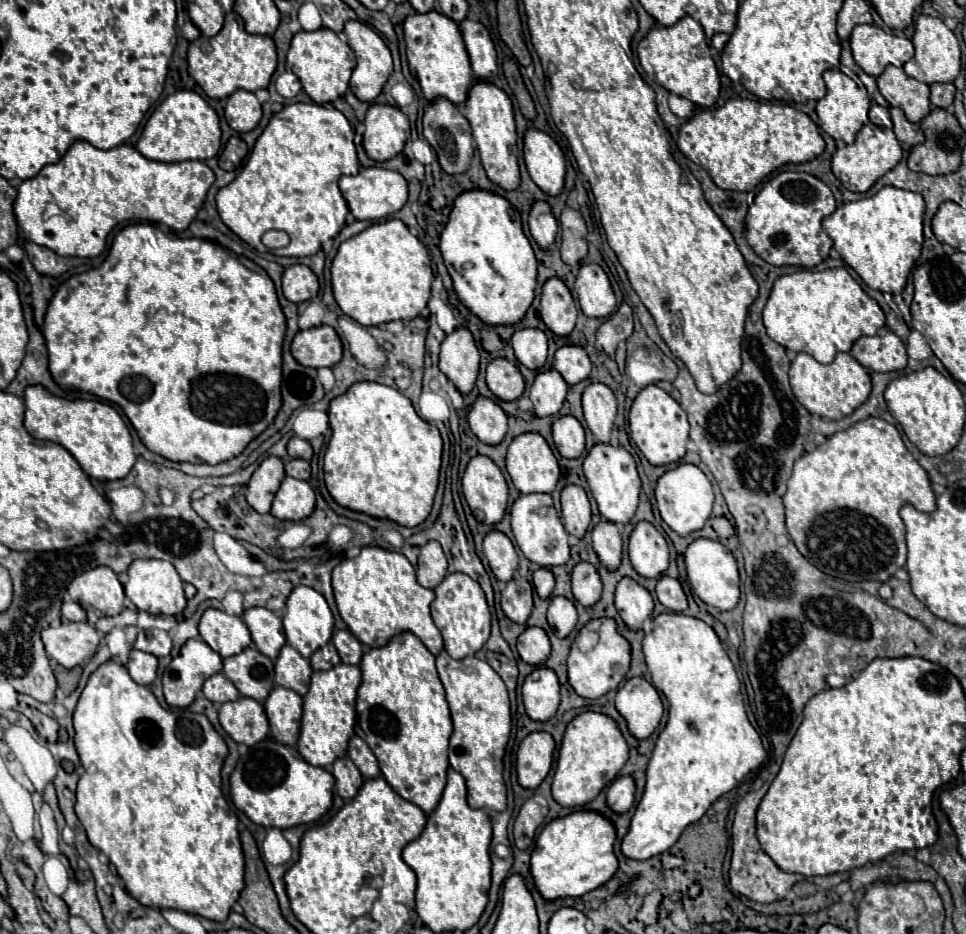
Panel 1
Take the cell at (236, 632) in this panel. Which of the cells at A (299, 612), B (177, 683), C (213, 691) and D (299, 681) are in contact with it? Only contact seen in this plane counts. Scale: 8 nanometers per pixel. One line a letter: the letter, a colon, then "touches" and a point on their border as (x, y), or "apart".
A: apart
B: touches (210, 647)
C: apart
D: apart

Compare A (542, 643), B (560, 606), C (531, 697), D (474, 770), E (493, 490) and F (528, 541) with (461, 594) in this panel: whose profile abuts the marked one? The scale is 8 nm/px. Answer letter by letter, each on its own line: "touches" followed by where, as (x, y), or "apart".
A: apart
B: apart
C: apart
D: touches (457, 658)
E: apart
F: apart

